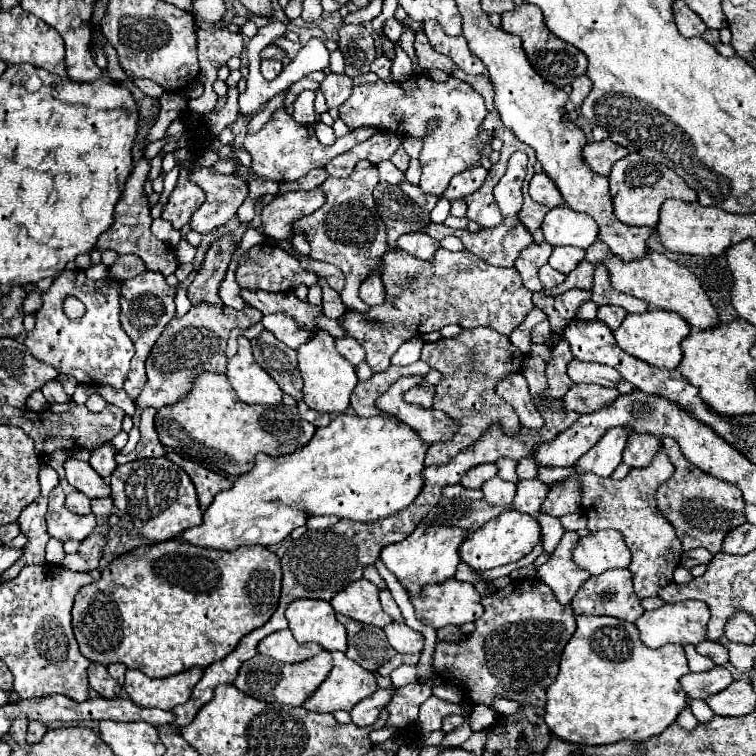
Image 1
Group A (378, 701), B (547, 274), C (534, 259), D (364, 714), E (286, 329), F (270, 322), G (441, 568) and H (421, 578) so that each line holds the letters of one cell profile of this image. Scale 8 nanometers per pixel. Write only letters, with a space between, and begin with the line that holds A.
A D
B
C
E F
G H

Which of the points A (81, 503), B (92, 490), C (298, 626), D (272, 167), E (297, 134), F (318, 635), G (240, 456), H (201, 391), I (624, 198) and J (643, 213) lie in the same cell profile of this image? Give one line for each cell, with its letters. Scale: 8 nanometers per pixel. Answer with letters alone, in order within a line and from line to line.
A
B
C F
D E
G H
I J

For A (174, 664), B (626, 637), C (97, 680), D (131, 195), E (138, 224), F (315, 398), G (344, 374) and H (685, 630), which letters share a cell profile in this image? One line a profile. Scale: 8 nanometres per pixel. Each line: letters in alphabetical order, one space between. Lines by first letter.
A
B
C
D E
F G
H

